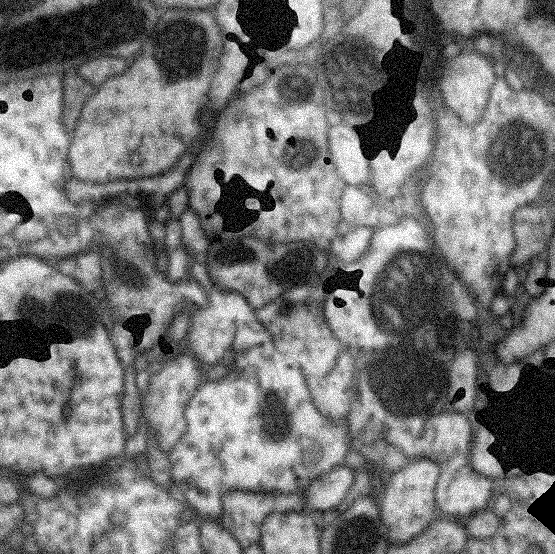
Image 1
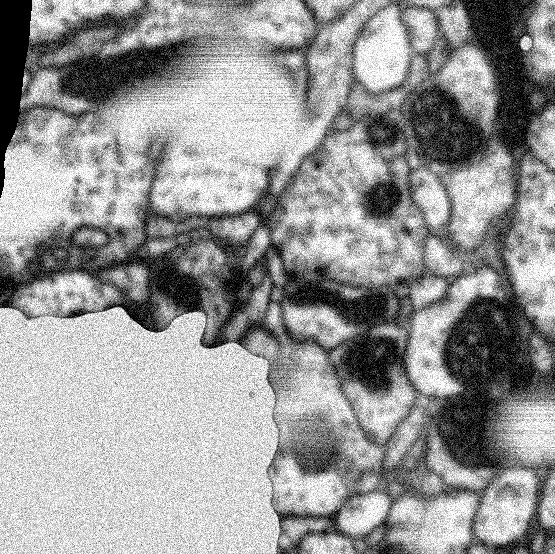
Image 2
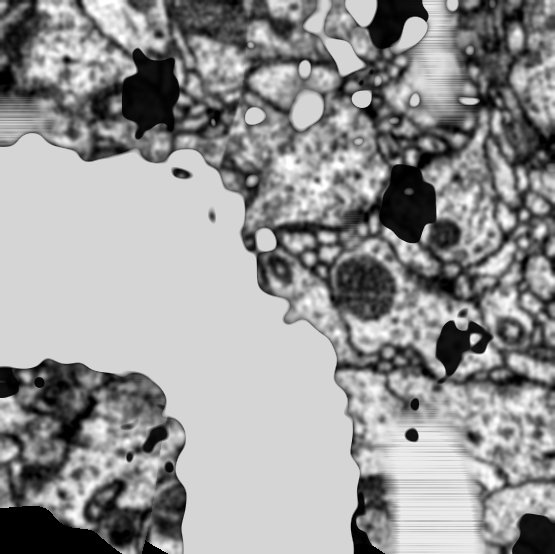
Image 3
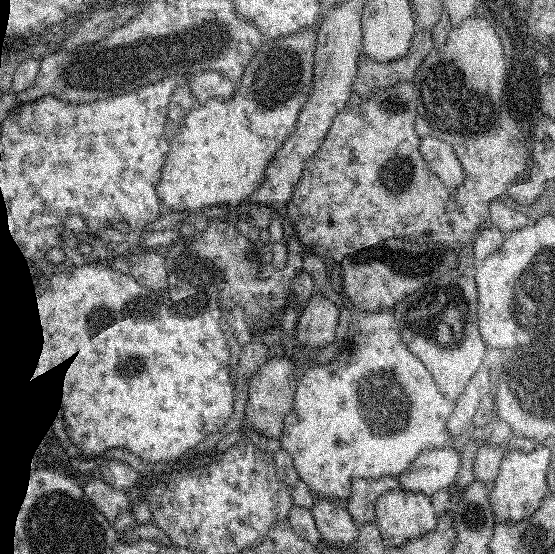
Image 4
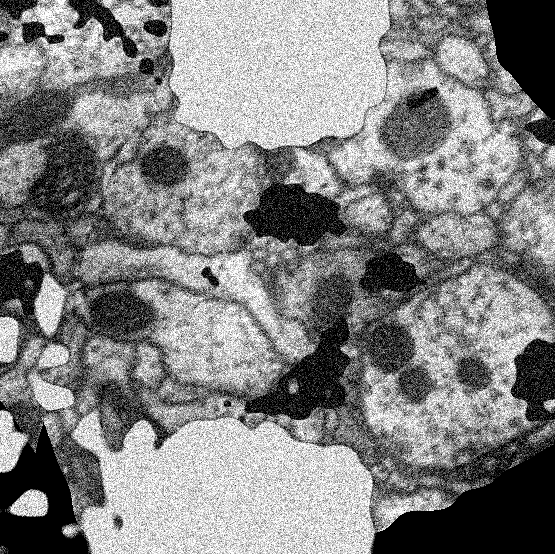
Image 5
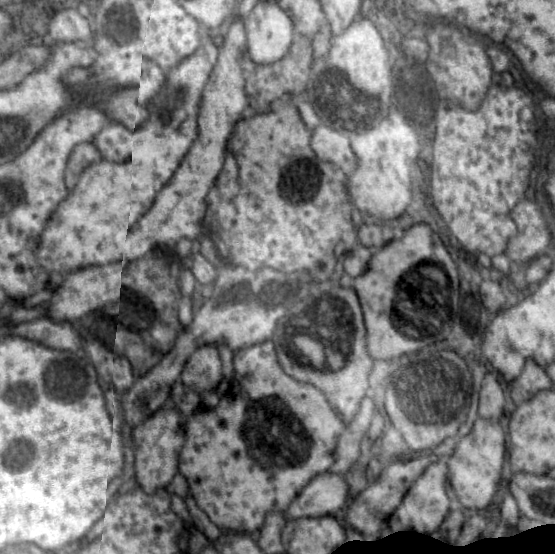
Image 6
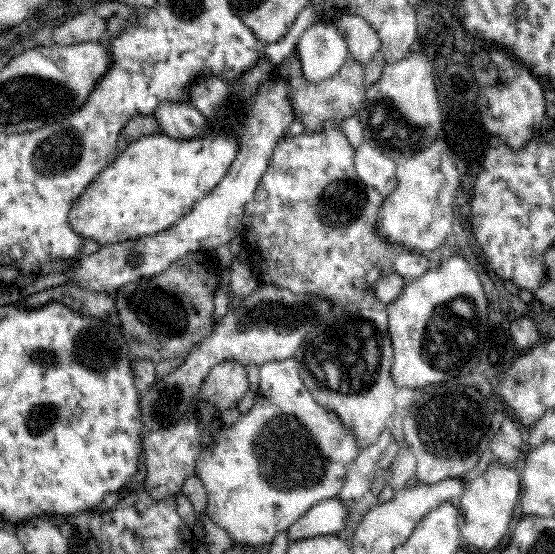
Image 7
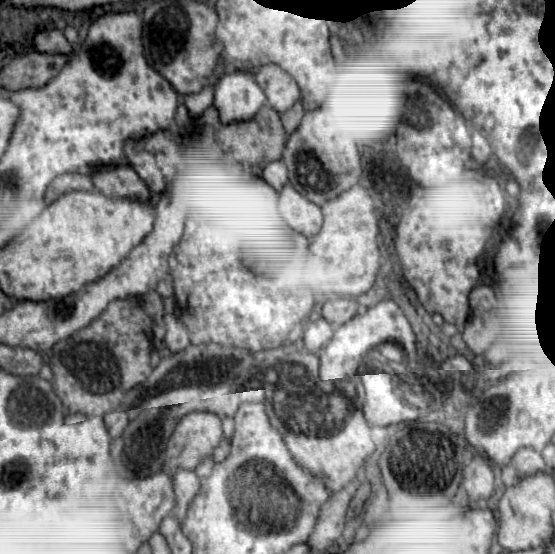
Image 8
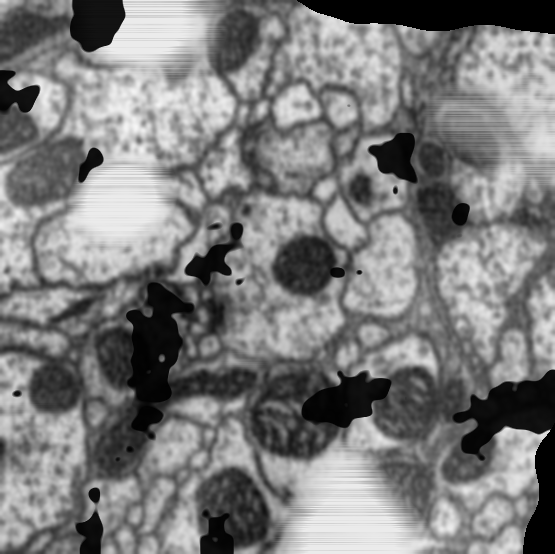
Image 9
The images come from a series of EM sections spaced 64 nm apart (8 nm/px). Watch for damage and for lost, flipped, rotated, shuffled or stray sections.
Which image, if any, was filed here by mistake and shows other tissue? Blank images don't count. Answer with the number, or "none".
3

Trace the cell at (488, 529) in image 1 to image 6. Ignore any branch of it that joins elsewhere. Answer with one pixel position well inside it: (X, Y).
(474, 526)

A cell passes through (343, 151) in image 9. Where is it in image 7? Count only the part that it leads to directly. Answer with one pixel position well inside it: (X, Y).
(373, 71)

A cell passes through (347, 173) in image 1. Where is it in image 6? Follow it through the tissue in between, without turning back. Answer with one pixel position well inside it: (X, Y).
(330, 146)

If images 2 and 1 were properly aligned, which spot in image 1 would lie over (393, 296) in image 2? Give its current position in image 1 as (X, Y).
(313, 253)

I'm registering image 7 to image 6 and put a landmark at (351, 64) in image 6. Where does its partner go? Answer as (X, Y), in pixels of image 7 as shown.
(406, 89)

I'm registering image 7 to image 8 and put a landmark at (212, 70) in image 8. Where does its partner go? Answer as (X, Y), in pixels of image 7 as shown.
(291, 23)

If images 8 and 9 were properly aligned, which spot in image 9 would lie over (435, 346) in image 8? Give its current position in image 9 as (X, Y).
(464, 378)

